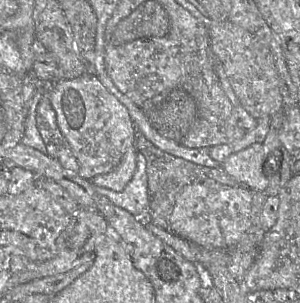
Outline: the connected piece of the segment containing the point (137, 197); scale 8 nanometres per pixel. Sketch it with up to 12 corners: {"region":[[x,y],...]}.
{"region":[[138,152],[136,171],[122,192],[93,189],[135,217],[149,206],[146,159]]}

